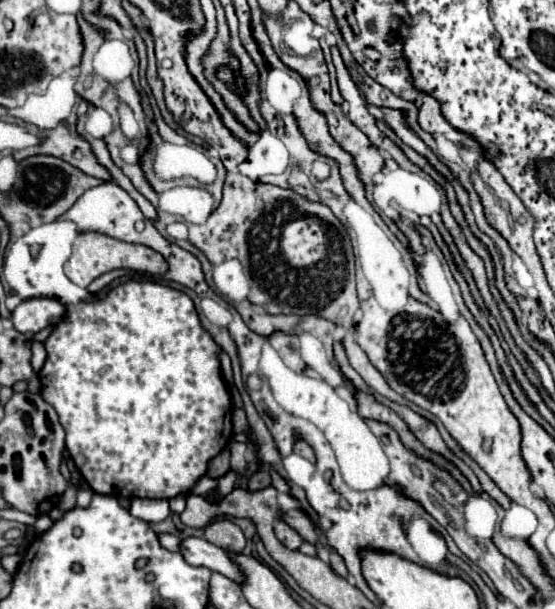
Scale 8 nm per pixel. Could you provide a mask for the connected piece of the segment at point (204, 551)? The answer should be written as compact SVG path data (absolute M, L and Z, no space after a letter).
M199 537L183 539L181 555L185 557L185 561L189 565L199 565L199 567L217 571L217 573L233 579L239 585L243 585L243 581L245 581L245 575L243 575L241 567L233 561L233 557L229 553L225 553L221 547L205 541L205 539L199 539Z

